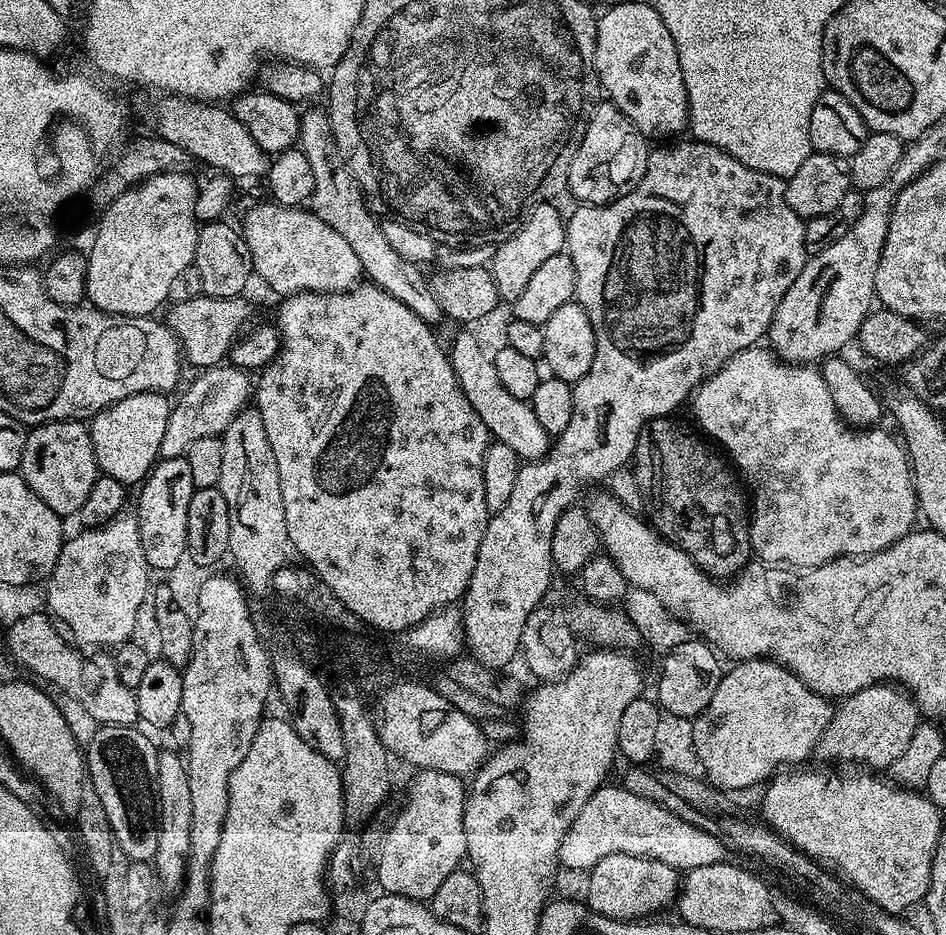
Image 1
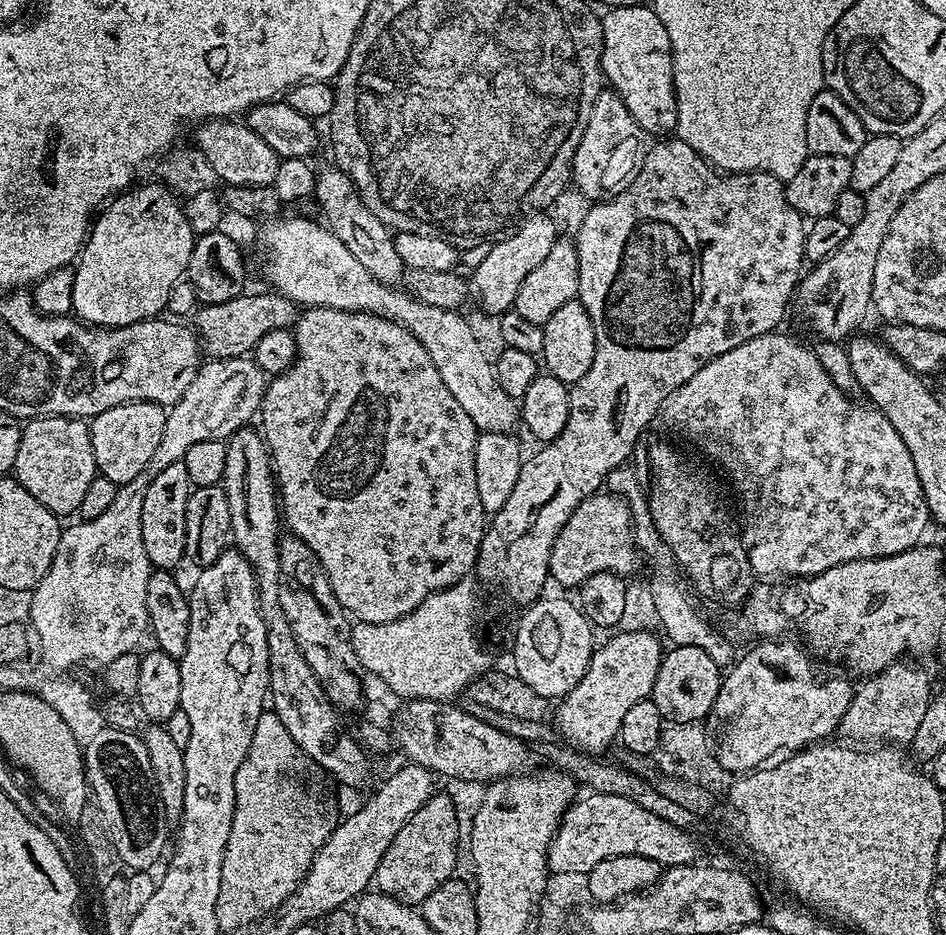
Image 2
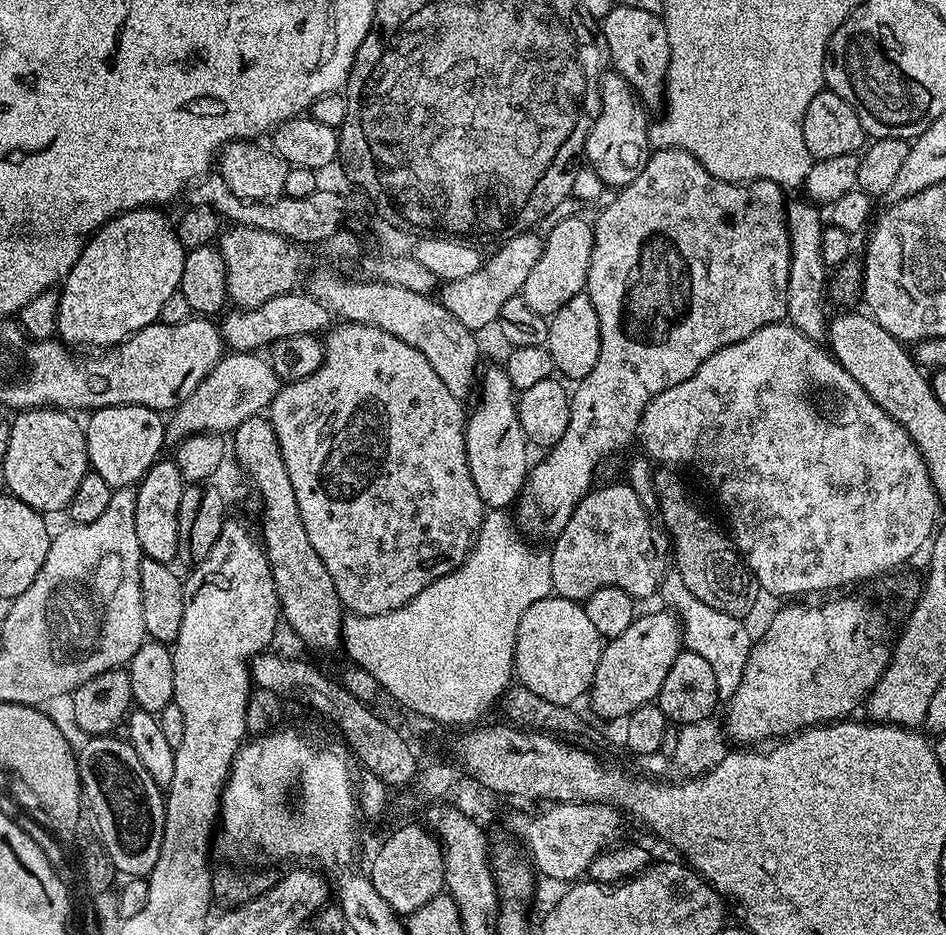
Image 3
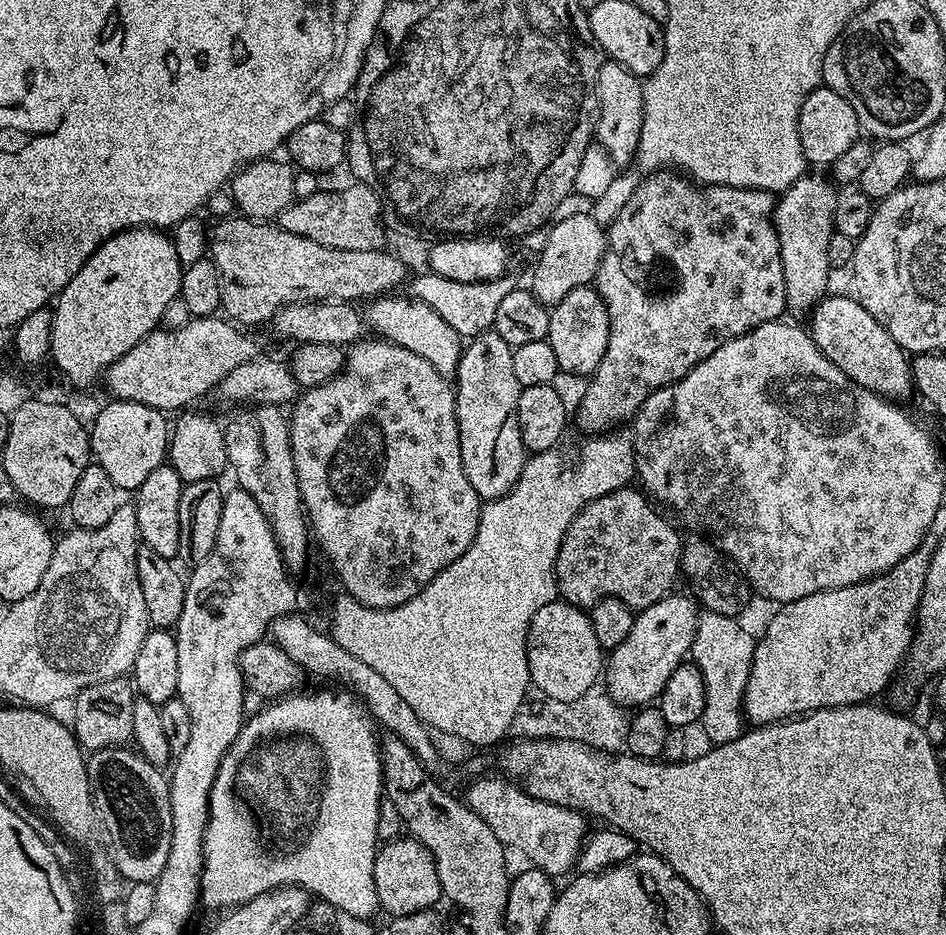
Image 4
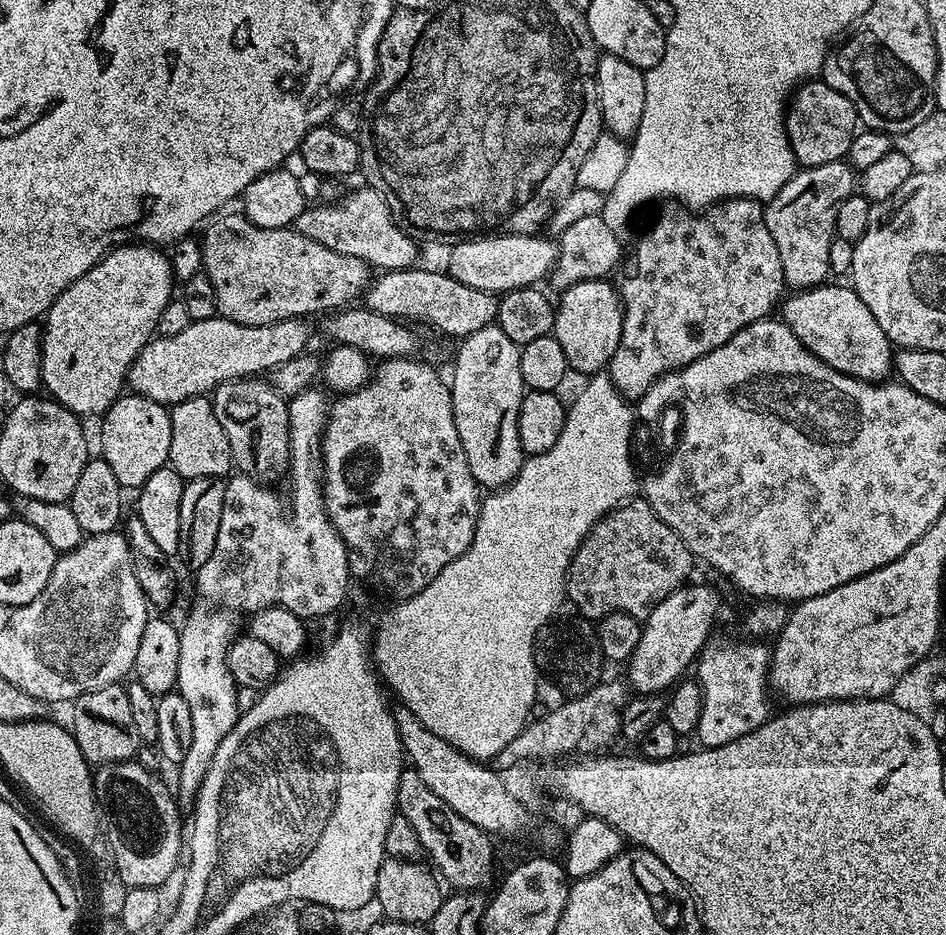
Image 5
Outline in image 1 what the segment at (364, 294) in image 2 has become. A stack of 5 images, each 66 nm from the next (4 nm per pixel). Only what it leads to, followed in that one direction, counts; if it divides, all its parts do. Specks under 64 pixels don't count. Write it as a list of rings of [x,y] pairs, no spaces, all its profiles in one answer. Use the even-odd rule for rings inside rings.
[[[267,203],[256,204],[245,214],[242,235],[252,255],[253,273],[261,276],[277,292],[277,297],[292,296],[296,292],[346,292],[361,283],[358,254],[354,254],[350,245],[334,230],[330,230],[330,226],[326,226],[326,222],[322,222],[315,212],[304,206]],[[460,330],[453,338],[450,359],[470,406],[474,406],[478,418],[482,418],[489,437],[495,443],[505,444],[524,462],[541,460],[548,455],[550,437],[546,430],[542,430],[542,426],[538,426],[538,418],[534,418],[531,403],[514,398],[514,394],[510,394],[510,390],[498,382],[498,370],[494,370],[492,357],[477,345],[477,340],[469,330]]]

